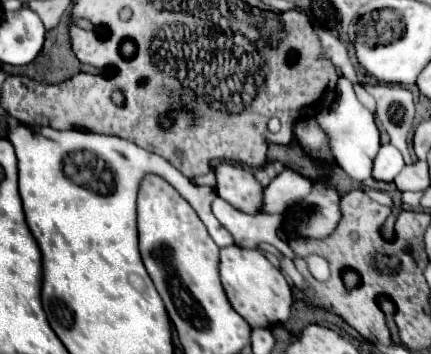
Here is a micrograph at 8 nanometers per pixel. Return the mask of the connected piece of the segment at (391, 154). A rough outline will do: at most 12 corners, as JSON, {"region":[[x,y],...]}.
{"region":[[382,144],[372,166],[376,180],[392,182],[404,166],[392,144]]}

